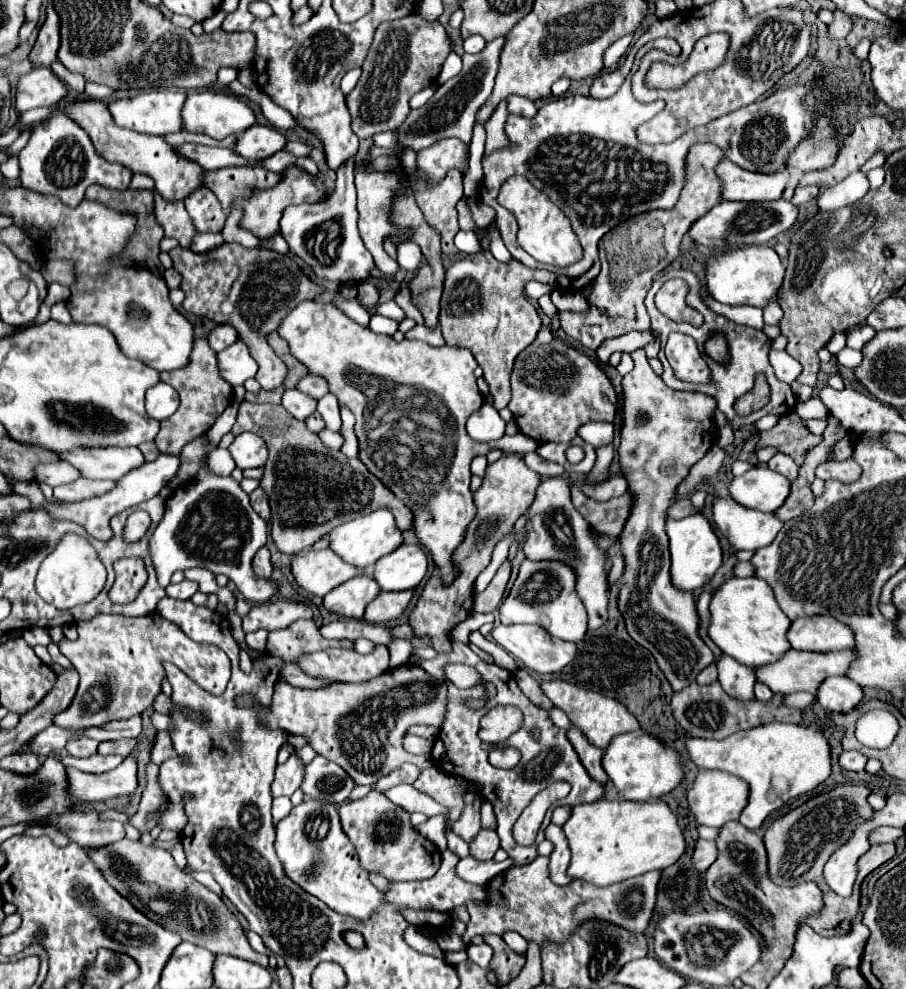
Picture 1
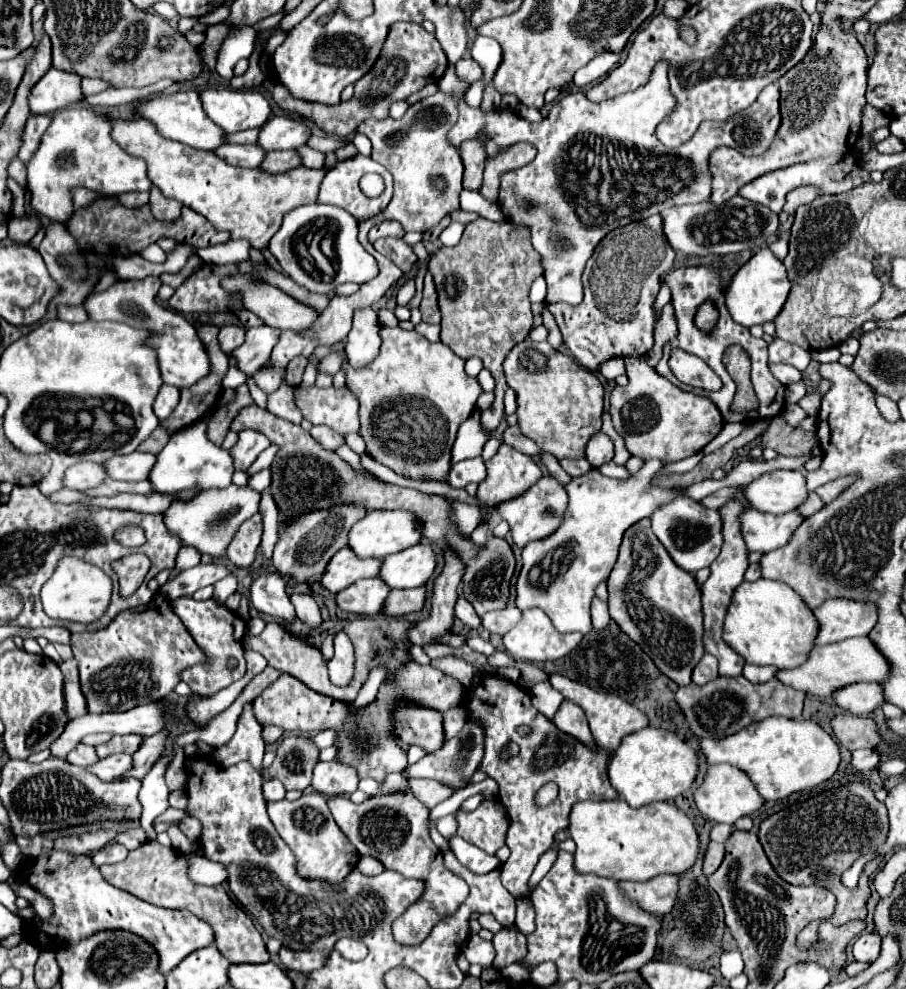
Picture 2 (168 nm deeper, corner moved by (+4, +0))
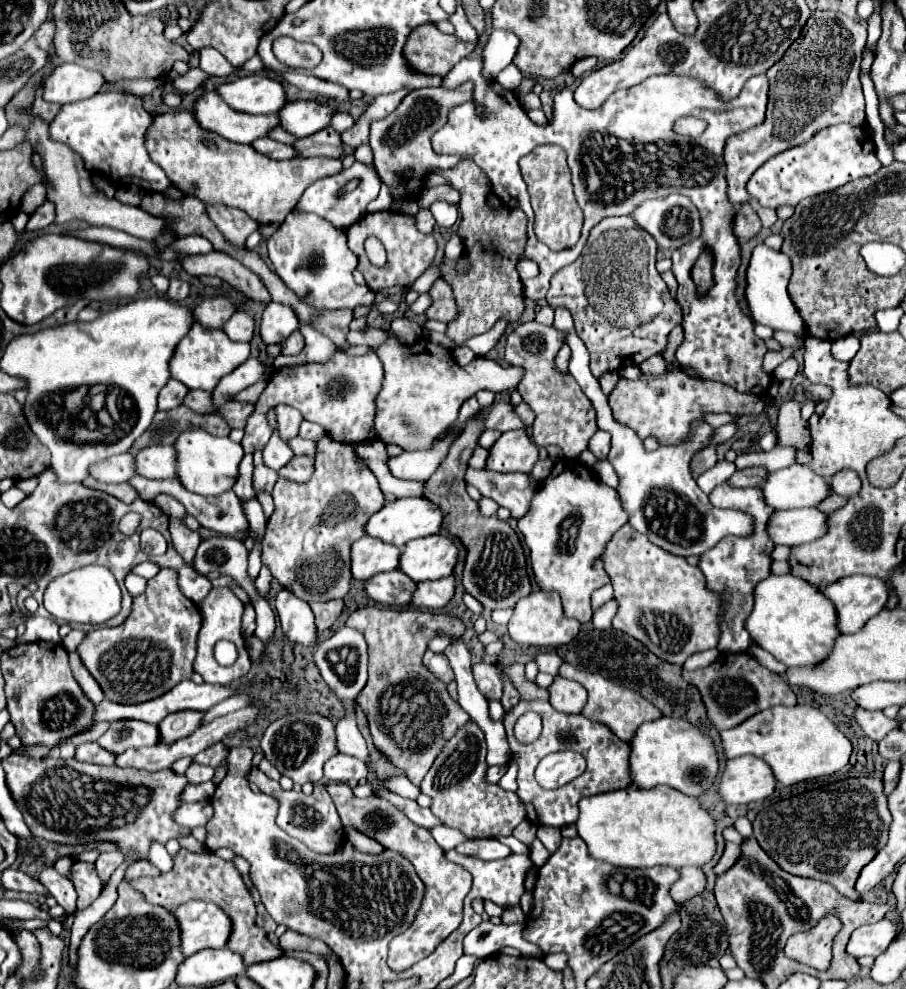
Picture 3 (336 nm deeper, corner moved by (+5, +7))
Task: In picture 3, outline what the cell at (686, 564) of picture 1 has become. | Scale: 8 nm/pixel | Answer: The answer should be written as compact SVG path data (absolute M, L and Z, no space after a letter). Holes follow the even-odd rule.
M566 308L556 310L554 328L560 328L562 332L568 332L566 344L572 348L572 360L570 360L570 372L580 384L582 392L592 402L596 414L598 414L598 426L602 430L608 430L612 434L612 450L610 450L610 464L620 476L618 494L622 498L624 510L630 514L630 524L648 536L652 544L664 548L670 554L676 556L700 556L712 546L716 546L722 536L734 534L734 536L748 536L752 534L752 518L738 510L720 510L712 508L708 496L698 488L694 478L690 476L690 458L702 450L708 444L708 438L712 436L712 426L694 422L692 424L692 436L678 446L660 446L654 452L646 452L642 446L642 440L632 432L630 428L618 424L612 418L612 410L608 406L608 398L600 388L600 382L592 376L588 368L588 350L584 342L578 338L574 330L572 316Z

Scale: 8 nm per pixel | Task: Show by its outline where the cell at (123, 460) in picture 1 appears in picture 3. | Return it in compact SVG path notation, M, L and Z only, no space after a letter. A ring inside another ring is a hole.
M156 446L142 448L136 456L136 474L144 478L172 478L176 474L174 466L174 448L172 446Z

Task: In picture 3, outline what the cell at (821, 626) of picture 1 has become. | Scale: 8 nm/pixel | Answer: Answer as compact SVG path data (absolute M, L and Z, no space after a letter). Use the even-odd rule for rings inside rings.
M848 576L822 590L824 596L834 604L838 616L838 632L854 634L872 616L876 616L886 600L886 584L870 576Z

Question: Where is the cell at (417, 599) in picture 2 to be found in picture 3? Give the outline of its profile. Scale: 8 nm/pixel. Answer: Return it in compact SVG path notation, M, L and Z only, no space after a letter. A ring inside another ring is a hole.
M452 576L434 580L434 582L418 582L416 592L412 596L412 606L440 610L450 602L452 596L454 596L454 578Z

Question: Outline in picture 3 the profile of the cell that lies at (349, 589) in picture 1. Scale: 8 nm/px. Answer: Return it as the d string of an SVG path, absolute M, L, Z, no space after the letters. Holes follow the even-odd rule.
M400 570L376 574L368 582L364 582L364 590L368 598L386 606L400 606L400 608L410 604L414 586L416 584Z

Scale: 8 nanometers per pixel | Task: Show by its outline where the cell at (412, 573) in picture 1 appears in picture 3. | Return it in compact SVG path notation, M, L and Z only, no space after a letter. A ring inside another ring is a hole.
M432 534L408 542L400 554L398 568L416 582L438 580L452 574L456 554L458 550L450 538Z

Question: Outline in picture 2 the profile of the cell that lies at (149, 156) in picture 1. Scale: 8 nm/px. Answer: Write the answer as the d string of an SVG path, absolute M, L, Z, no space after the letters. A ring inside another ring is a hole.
M111 119L111 123L113 139L117 139L129 155L145 159L149 179L153 179L165 197L177 199L189 209L205 215L219 231L229 231L231 239L249 239L259 251L269 247L269 239L279 231L281 221L289 211L317 201L319 185L327 173L325 169L309 169L305 165L277 175L261 169L233 167L213 151L197 151L165 139L147 119Z

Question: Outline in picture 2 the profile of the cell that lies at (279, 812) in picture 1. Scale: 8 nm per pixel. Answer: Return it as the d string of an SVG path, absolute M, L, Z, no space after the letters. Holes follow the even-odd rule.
M265 779L263 795L267 801L281 801L281 799L285 799L285 787L279 783L279 779Z

